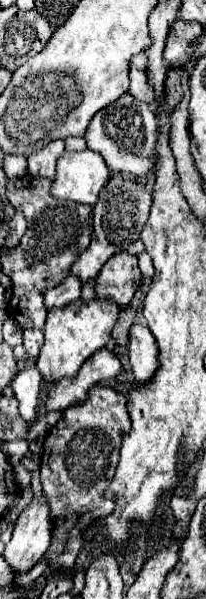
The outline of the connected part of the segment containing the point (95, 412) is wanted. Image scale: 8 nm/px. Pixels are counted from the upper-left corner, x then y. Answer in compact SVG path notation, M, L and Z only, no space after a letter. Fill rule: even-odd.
M93 386L85 404L63 412L43 442L41 484L51 504L53 538L47 554L47 570L53 566L73 568L83 548L83 532L101 516L113 510L113 500L101 498L113 480L121 438L131 430L127 398L111 386Z

